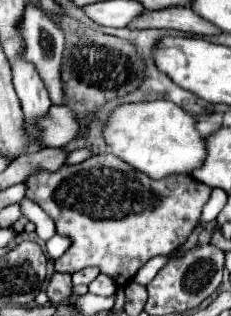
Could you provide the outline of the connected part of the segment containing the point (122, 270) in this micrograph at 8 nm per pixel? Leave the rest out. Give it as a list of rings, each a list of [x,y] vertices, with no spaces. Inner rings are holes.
[[[98,153],[84,163],[62,165],[54,173],[38,169],[24,181],[24,185],[26,197],[38,203],[52,217],[56,223],[56,233],[72,241],[68,251],[54,261],[54,269],[76,273],[84,267],[98,267],[104,275],[112,277],[118,287],[126,287],[138,269],[154,255],[168,255],[178,249],[196,227],[202,207],[210,197],[210,187],[190,175],[174,175],[162,181],[150,181],[150,177],[138,173],[114,153]]]

